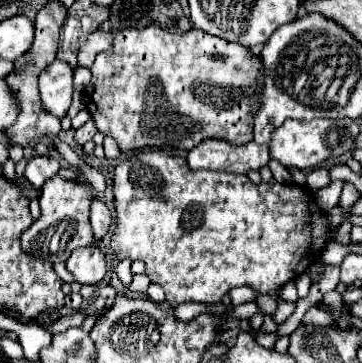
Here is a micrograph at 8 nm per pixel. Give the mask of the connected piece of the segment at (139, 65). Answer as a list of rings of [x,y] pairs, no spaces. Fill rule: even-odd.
[[[149,25],[141,31],[121,29],[115,31],[113,47],[97,55],[91,73],[93,79],[83,91],[85,107],[97,123],[97,129],[113,137],[121,151],[143,147],[175,147],[189,151],[199,139],[207,139],[207,135],[219,135],[235,145],[251,141],[251,119],[255,107],[259,107],[263,67],[259,57],[247,47],[239,47],[239,43],[227,43],[199,29],[187,35],[171,35],[157,25]]]

